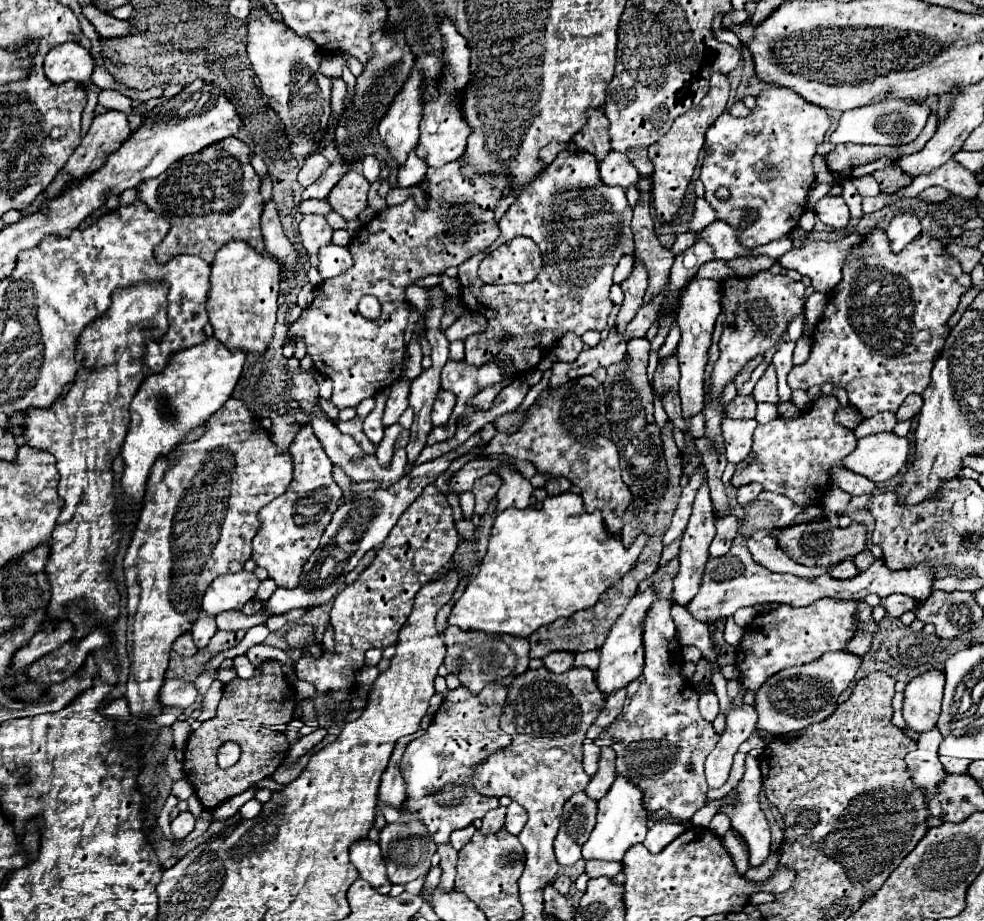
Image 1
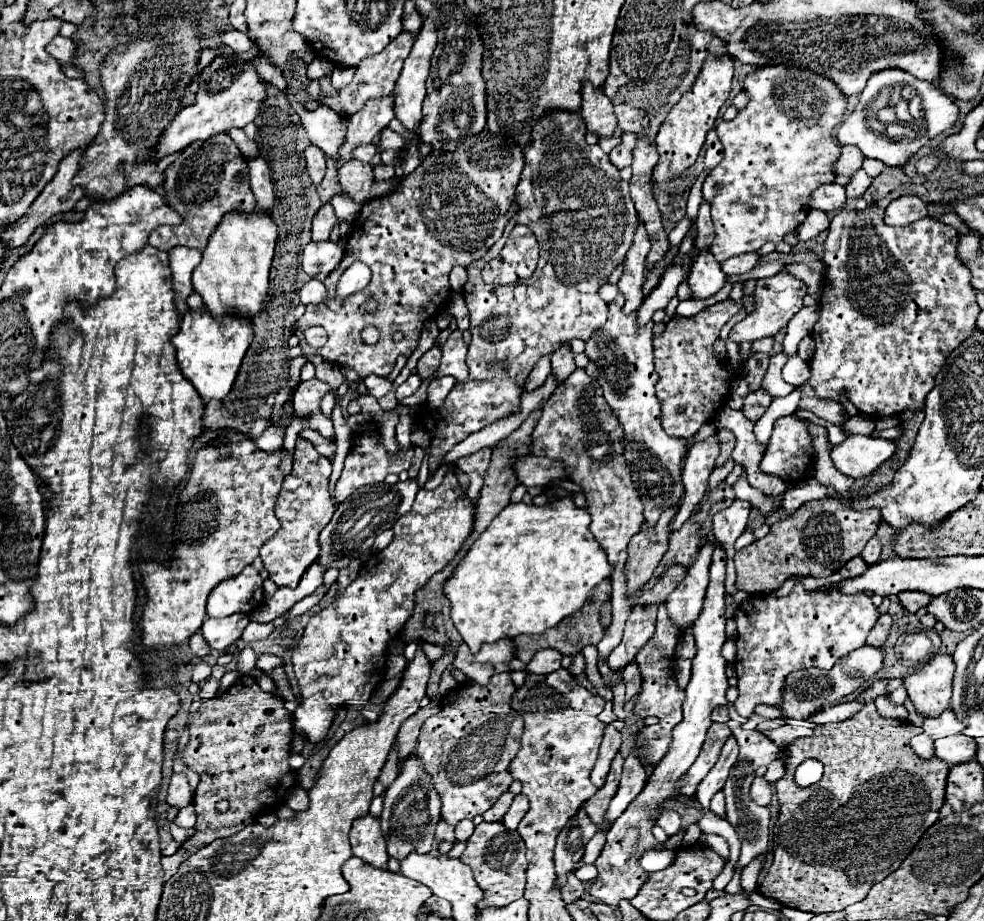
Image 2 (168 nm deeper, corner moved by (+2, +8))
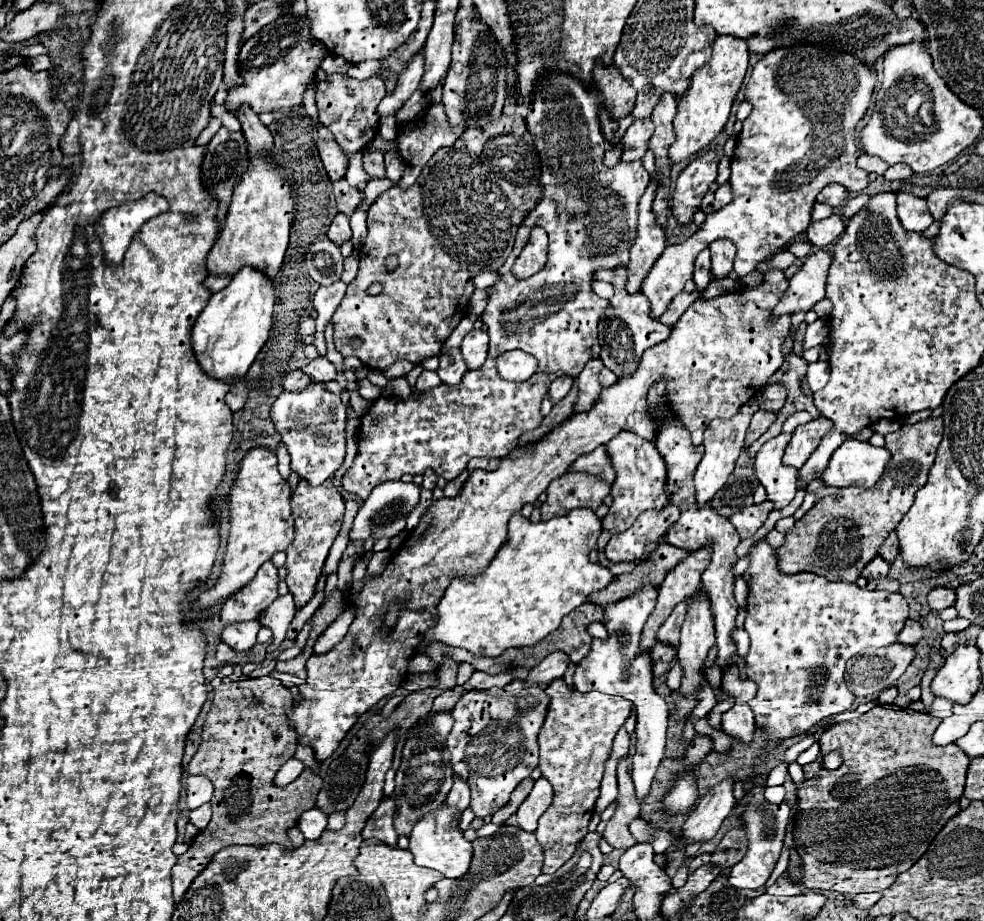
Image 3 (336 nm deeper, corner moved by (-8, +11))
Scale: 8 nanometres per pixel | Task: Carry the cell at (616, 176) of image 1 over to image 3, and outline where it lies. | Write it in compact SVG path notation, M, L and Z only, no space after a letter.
M636 119L624 133L624 161L638 161L644 157L648 149L648 141L654 133L654 125L650 119Z

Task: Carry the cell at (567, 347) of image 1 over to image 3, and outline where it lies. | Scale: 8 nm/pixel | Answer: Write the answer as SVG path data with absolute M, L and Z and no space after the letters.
M558 377L552 385L550 385L550 391L548 391L548 395L550 395L550 401L552 401L552 405L556 405L560 399L564 399L566 397L566 393L570 391L570 387L572 387L572 377Z

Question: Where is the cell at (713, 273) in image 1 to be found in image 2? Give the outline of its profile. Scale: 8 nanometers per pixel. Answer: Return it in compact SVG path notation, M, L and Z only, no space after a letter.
M750 252L750 254L746 254L746 256L734 256L734 258L726 260L726 262L722 262L720 268L722 268L722 272L724 272L726 276L746 274L746 272L750 272L750 270L756 266L758 258L760 258L760 256L758 256L756 252Z

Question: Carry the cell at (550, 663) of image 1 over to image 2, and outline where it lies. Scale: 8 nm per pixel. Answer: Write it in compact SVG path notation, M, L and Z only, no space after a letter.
M540 650L530 662L528 662L528 672L536 672L536 674L550 674L554 670L560 668L562 662L562 654L554 652L554 650Z

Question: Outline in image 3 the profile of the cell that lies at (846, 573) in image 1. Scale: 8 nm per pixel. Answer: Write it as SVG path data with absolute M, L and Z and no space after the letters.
M876 557L864 567L862 577L866 577L866 579L882 579L882 577L888 575L888 571L890 571L890 563L886 563L882 557Z

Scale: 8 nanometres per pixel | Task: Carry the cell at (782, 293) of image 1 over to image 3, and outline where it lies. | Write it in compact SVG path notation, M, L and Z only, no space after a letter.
M816 251L804 259L800 271L790 279L788 291L782 295L780 303L774 307L774 317L796 311L810 311L818 301L824 299L826 277L832 265L832 255L828 251Z

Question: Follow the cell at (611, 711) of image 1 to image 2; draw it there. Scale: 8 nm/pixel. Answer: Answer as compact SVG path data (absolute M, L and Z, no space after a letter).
M630 662L624 670L622 670L622 678L626 682L626 698L624 702L630 702L638 690L640 690L640 684L642 684L642 678L640 678L640 672L636 668L636 662Z

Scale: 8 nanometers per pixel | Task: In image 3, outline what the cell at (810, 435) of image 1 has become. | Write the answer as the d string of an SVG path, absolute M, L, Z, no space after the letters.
M824 417L814 419L810 423L806 423L806 425L800 425L796 429L796 433L792 433L792 441L790 441L790 445L788 445L786 453L784 453L782 463L800 469L808 461L808 457L816 451L822 437L830 429L832 429L832 421L828 421Z

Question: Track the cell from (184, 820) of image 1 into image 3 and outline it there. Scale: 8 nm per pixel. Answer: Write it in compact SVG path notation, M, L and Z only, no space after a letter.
M204 803L202 807L190 811L190 823L192 823L196 829L200 829L200 831L208 827L210 819L212 819L212 807L210 807L210 803Z

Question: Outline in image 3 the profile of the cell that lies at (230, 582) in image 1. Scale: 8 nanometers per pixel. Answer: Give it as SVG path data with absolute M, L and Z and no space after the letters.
M268 561L256 573L256 577L226 599L222 605L222 623L242 623L258 619L262 611L278 597L278 569Z

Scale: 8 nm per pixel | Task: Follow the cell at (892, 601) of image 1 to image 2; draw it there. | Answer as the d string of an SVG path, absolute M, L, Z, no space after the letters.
M902 592L902 594L898 594L898 600L908 612L914 614L918 608L922 608L930 602L930 596L924 592Z

